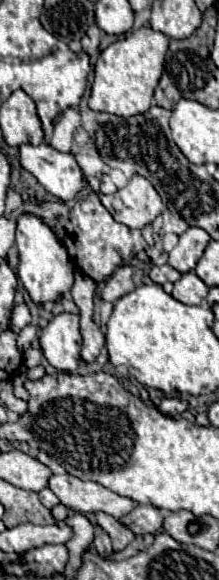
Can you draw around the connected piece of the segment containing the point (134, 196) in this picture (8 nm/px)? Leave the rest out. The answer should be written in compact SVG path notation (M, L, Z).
M135 175L127 187L113 195L101 195L101 203L111 211L115 221L129 229L141 229L163 213L159 193L141 175Z

